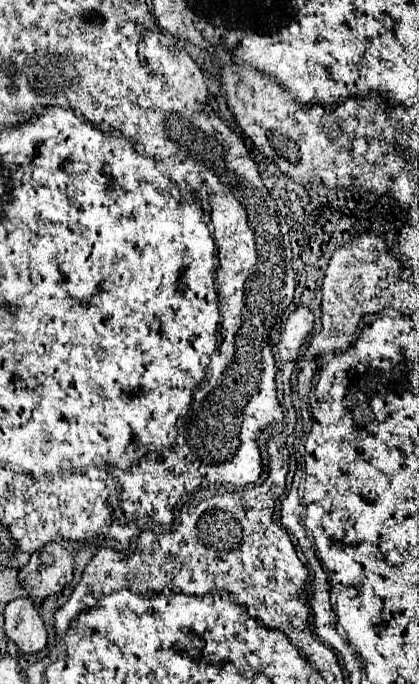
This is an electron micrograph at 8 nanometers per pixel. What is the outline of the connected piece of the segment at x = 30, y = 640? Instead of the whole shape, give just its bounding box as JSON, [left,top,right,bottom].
[4,597,48,655]

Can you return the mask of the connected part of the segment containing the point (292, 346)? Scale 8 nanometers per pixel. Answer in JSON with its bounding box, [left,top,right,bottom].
[278,307,314,361]

